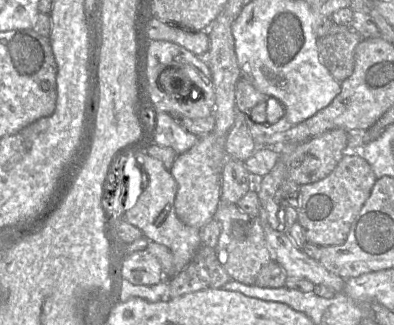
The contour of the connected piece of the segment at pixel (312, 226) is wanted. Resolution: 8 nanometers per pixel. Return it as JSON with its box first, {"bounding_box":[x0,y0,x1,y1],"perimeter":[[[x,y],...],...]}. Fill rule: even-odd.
{"bounding_box":[297,151,376,247],"perimeter":[[[347,151],[328,176],[300,186],[297,196],[297,222],[303,228],[307,243],[319,247],[344,244],[376,180],[369,163],[358,152]]]}

